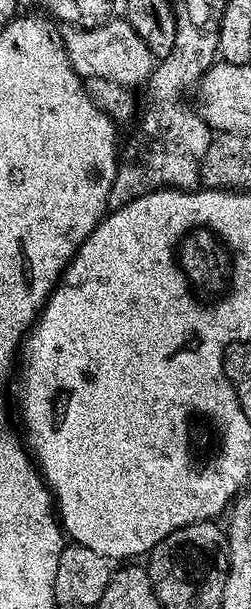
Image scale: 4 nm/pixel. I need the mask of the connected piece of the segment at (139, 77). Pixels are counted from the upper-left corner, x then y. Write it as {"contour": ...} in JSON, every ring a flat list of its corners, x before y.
{"contour":[[124,18,110,20,98,28,70,26,65,31,61,33,61,37,70,64,83,78,111,80,134,90,137,89,137,84,145,85,155,70,156,58,152,50,144,46,144,38,140,38,140,34,136,34,136,30,132,30,132,26]]}

